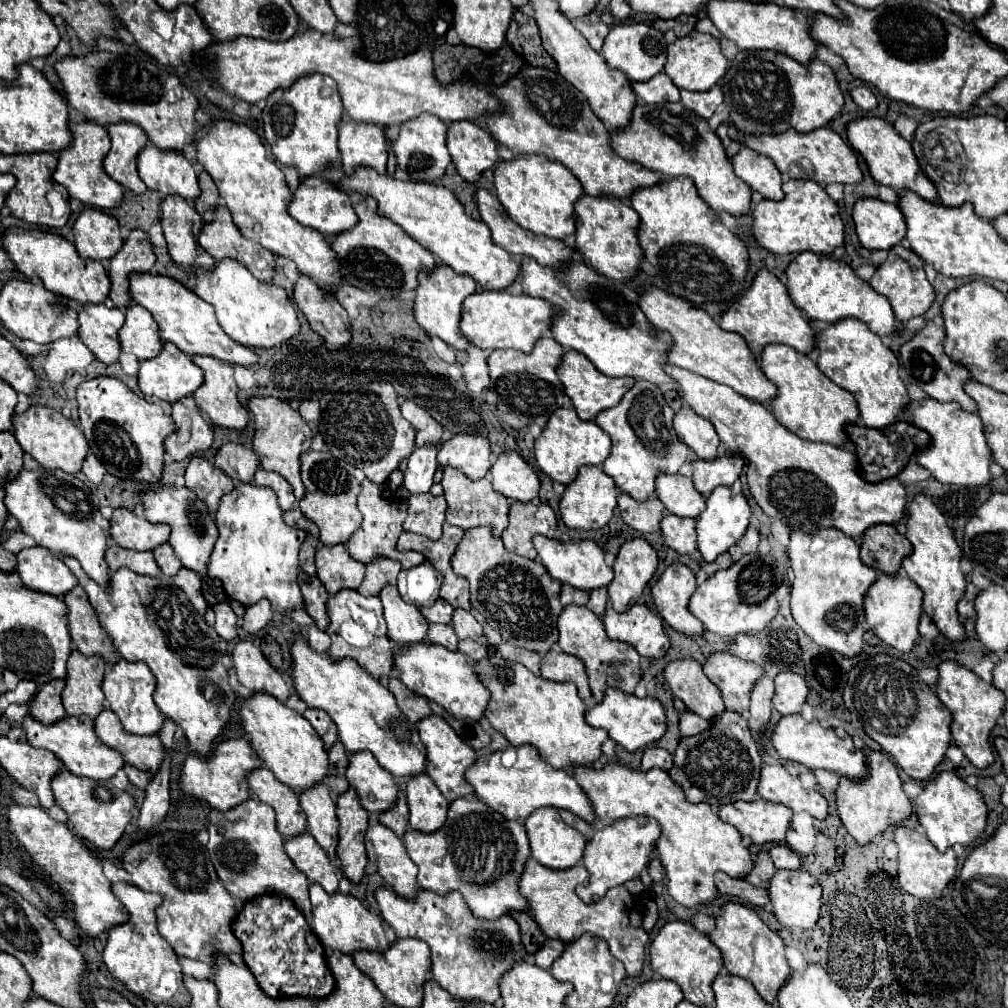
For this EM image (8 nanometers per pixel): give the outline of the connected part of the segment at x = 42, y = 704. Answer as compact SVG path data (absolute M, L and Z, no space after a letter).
M62 679L44 683L30 703L30 715L38 717L38 721L46 721L46 723L58 721L58 717L64 717L66 711L64 711L62 699L60 699L62 689L64 689Z

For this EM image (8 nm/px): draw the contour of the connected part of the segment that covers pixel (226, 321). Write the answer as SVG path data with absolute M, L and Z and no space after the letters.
M224 259L214 265L210 271L194 273L196 287L194 293L216 307L216 317L226 335L230 335L236 343L246 347L276 347L282 341L294 337L300 329L296 309L288 297L288 293L274 283L260 283L246 271L238 261Z

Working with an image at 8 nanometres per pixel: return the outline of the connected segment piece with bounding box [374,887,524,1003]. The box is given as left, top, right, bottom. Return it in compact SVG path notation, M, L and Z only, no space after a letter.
M380 887L374 897L382 919L396 931L398 937L416 937L428 943L432 951L430 973L440 987L450 991L454 997L494 1003L500 995L498 979L524 957L518 925L508 915L494 921L472 917L460 893L448 893L442 897L420 889L414 897L406 899L390 887Z

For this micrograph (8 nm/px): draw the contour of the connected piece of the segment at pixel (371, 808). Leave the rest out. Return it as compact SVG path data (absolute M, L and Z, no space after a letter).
M366 751L350 753L346 779L368 813L382 813L396 801L398 785L394 783L394 777Z

